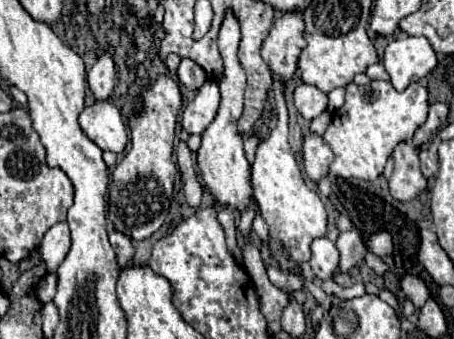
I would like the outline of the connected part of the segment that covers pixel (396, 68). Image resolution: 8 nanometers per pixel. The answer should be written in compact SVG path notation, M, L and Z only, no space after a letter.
M400 32L400 38L388 43L382 57L382 65L398 91L428 75L436 63L436 53L426 37L412 37L404 32Z

